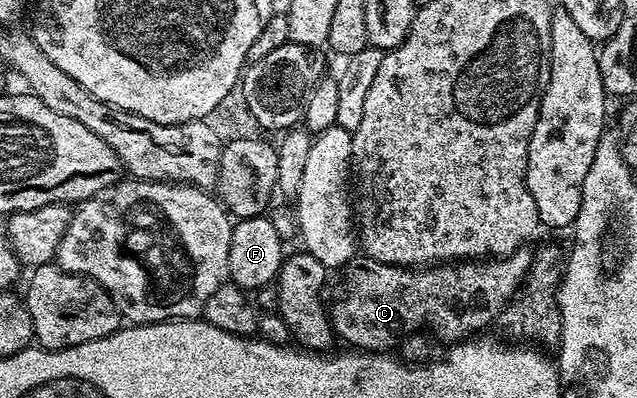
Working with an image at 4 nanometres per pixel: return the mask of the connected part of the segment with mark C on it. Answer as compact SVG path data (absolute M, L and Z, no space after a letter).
M527 247L499 258L466 260L457 264L437 262L431 266L383 264L366 255L357 254L353 260L346 261L333 276L331 273L327 277L322 289L324 308L328 312L328 321L332 323L333 333L348 343L345 345L356 350L384 354L395 349L409 334L424 329L436 340L459 342L483 333L487 329L484 327L499 317L505 304L521 291L531 264L532 252Z

